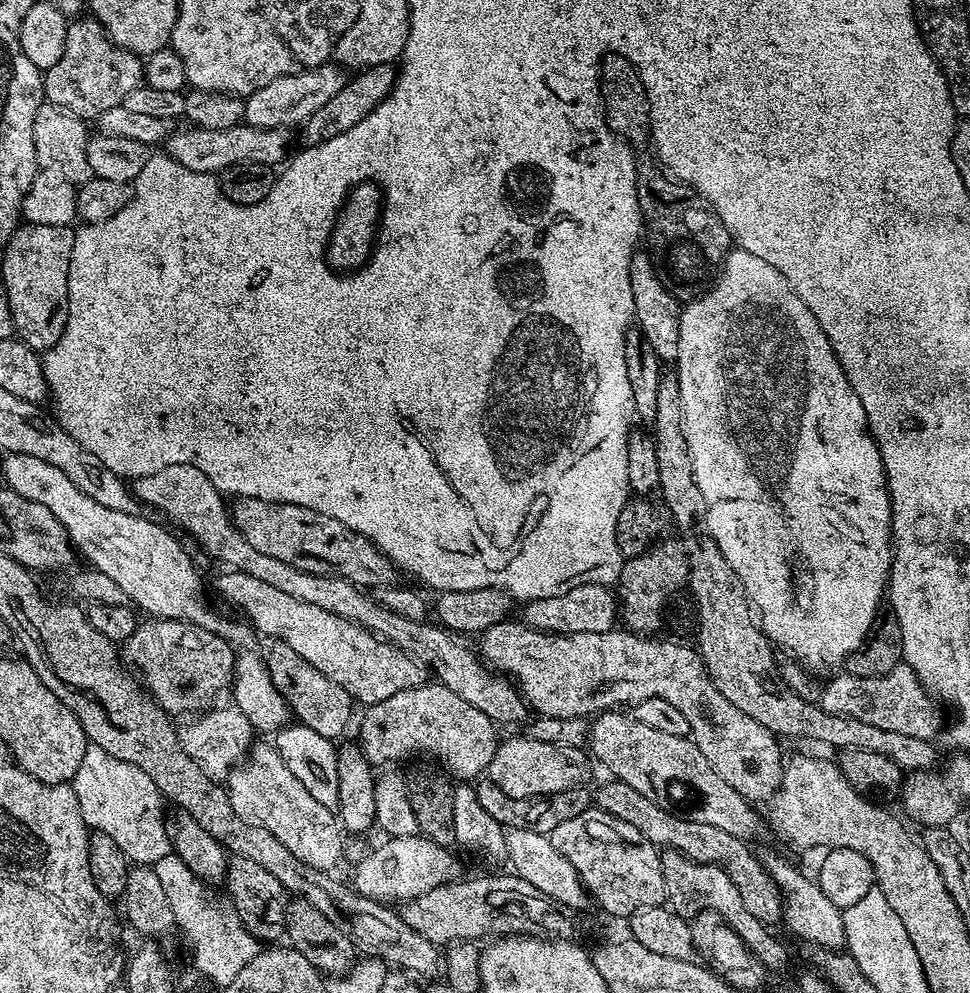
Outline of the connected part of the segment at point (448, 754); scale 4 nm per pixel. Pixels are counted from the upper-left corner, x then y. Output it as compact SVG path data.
M425 682L416 688L390 694L390 698L367 705L363 711L358 743L373 766L392 766L395 760L406 759L408 752L425 752L445 768L441 769L449 777L472 782L487 769L496 753L498 728L494 721L482 714L478 706L470 706L466 698L458 698L454 690L439 682Z

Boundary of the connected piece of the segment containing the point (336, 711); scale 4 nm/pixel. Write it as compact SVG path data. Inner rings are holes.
M273 640L267 646L268 673L274 686L278 686L278 694L282 694L282 698L288 704L289 713L299 723L310 726L310 730L322 734L327 740L335 741L336 736L342 735L348 728L348 719L351 718L354 707L352 696L346 694L346 690L342 690L338 682L330 682L326 674L314 670L314 666L306 662L306 658L298 658L298 654L294 654L294 650L286 646L286 642Z

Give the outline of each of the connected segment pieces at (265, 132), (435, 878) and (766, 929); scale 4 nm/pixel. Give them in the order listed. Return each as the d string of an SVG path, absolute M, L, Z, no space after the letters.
M241 122L226 130L206 130L195 126L188 126L185 129L185 132L173 131L169 135L166 141L166 152L172 159L185 164L195 172L220 174L225 168L233 168L239 164L276 166L289 155L287 136L289 133L283 128L260 129Z
M393 836L383 841L373 852L368 852L356 864L350 884L361 896L381 902L403 902L424 894L439 884L459 877L460 864L452 857L452 848L415 836Z
M671 850L665 851L662 856L664 865L664 883L666 892L670 900L672 911L677 912L680 916L691 918L698 912L711 910L721 913L725 920L732 925L732 929L746 942L746 946L756 955L758 962L769 973L780 972L788 964L788 948L775 936L773 929L767 924L758 922L754 914L742 906L742 894L734 886L734 882L728 880L724 869L712 862L697 862L687 859L678 852Z

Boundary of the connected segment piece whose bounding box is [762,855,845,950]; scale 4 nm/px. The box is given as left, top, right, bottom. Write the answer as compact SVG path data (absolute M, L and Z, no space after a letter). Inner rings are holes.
M764 856L764 869L772 875L772 881L780 891L780 901L784 903L783 927L788 927L800 940L805 940L808 946L817 948L845 947L843 934L843 911L822 894L819 883L808 876L803 876L790 861L782 856Z

